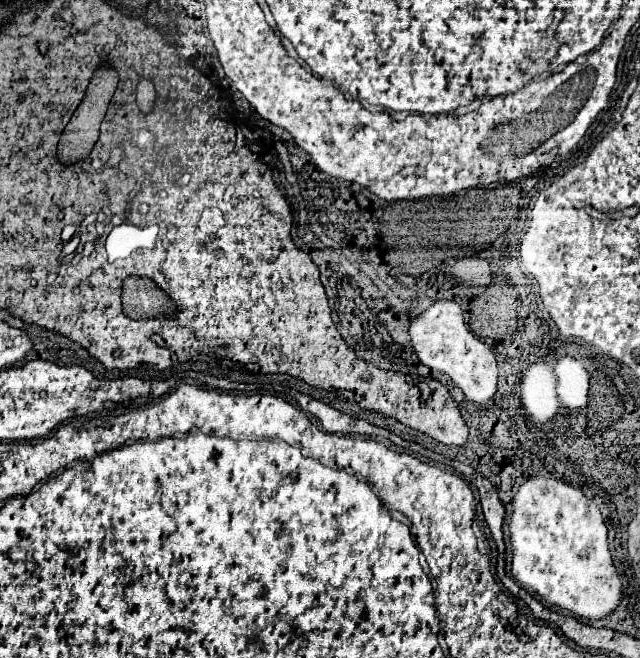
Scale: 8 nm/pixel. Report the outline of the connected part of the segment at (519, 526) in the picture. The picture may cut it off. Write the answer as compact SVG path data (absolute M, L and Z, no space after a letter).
M528 478L512 498L512 518L508 528L514 582L518 580L524 588L534 590L546 602L580 618L596 620L616 610L622 598L622 584L608 550L608 528L598 506L590 502L580 490L554 478Z

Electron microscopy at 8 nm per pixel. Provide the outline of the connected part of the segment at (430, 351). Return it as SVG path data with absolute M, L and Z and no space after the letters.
M434 302L422 314L410 322L410 344L418 360L430 370L446 374L466 396L476 404L490 404L496 394L498 368L496 356L488 344L480 342L464 324L460 304L456 302Z

